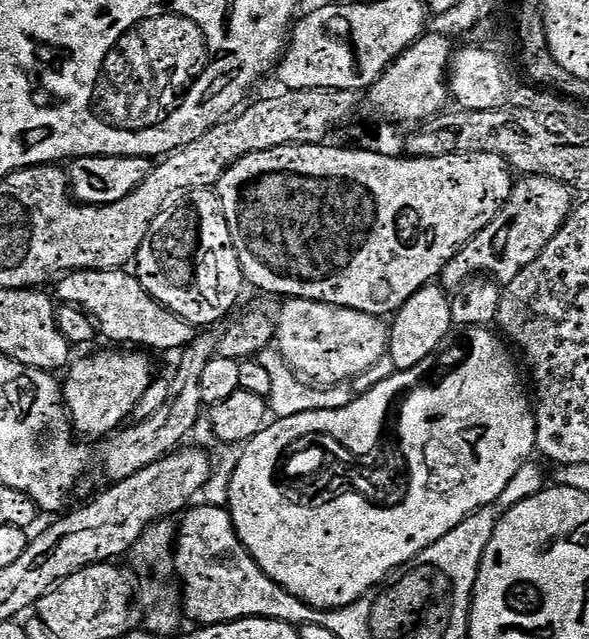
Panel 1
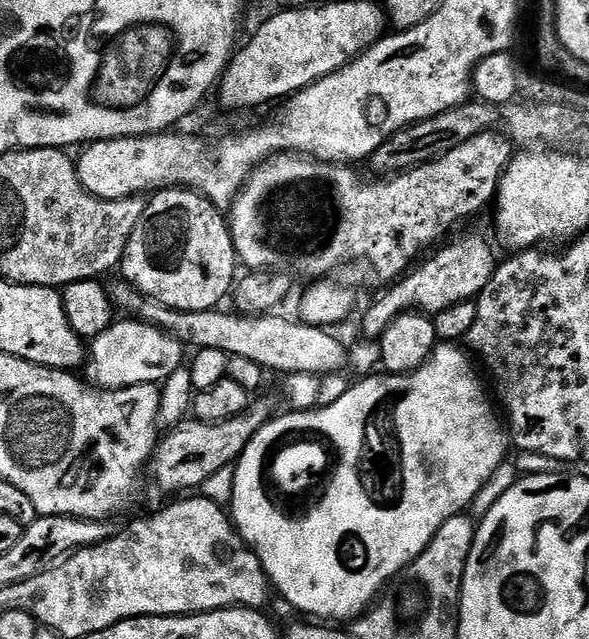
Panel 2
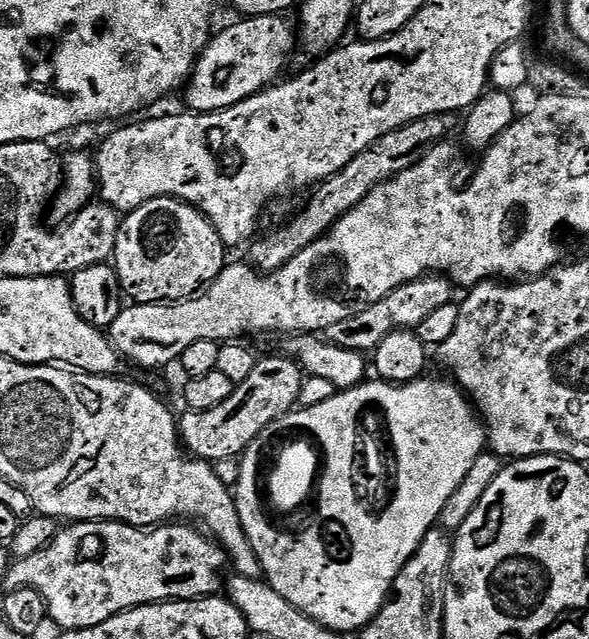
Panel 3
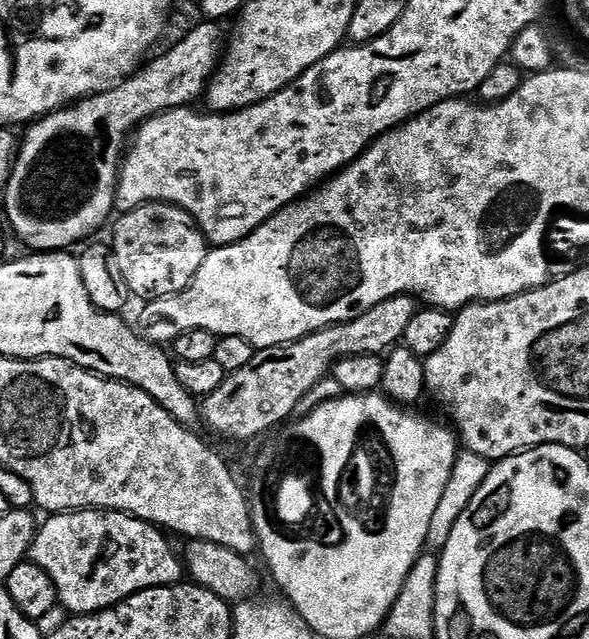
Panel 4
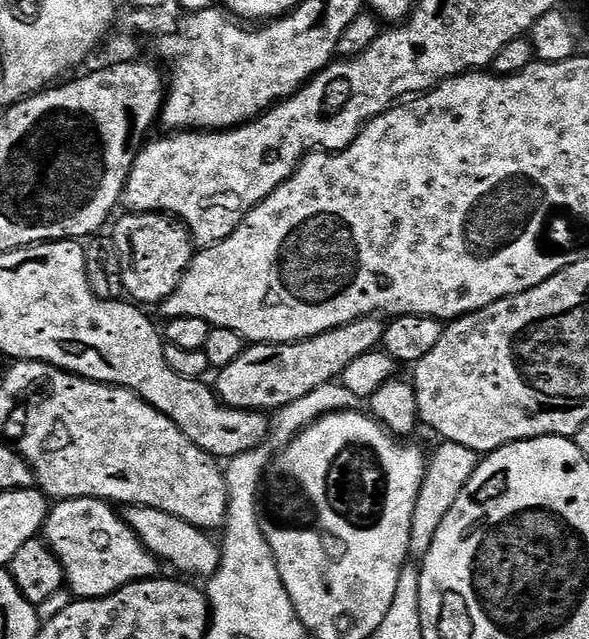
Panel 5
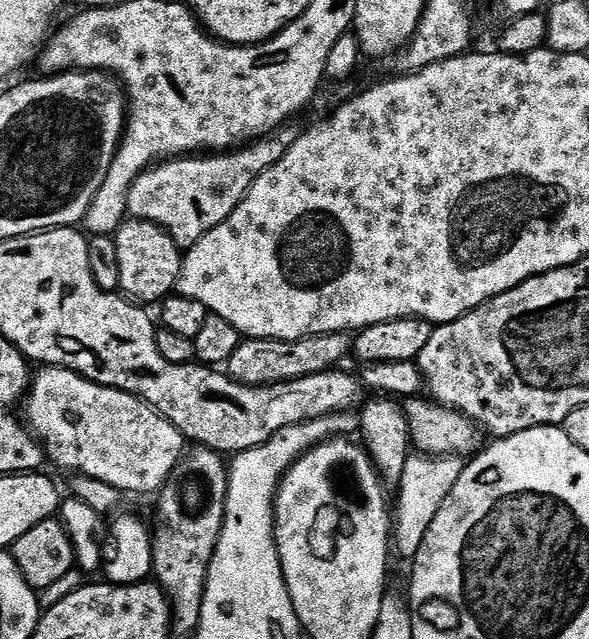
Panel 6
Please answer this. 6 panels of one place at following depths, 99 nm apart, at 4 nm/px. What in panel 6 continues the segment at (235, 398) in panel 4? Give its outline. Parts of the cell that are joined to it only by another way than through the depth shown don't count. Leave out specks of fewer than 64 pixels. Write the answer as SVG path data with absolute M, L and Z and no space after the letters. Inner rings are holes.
M328 332L325 336L308 336L305 340L254 340L245 339L230 354L226 365L227 375L240 384L266 385L296 381L306 375L335 369L344 355L349 355L350 340L345 333Z

